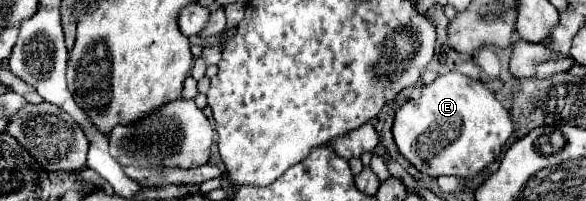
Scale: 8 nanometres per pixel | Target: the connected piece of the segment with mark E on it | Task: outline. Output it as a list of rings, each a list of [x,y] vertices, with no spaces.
[[[450,71],[432,85],[422,87],[418,99],[410,99],[396,111],[394,141],[398,151],[424,175],[472,177],[484,171],[506,145],[514,131],[508,109],[482,81]]]

